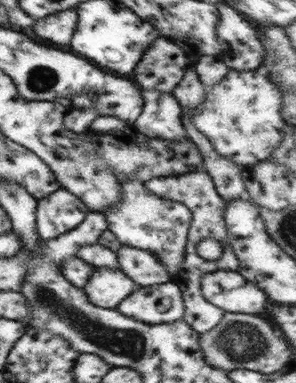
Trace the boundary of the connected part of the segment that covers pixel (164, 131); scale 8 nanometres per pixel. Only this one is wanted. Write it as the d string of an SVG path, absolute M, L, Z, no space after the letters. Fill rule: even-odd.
M142 88L141 95L144 105L143 111L133 123L136 131L151 139L163 139L171 143L189 138L182 122L182 105L175 96Z

